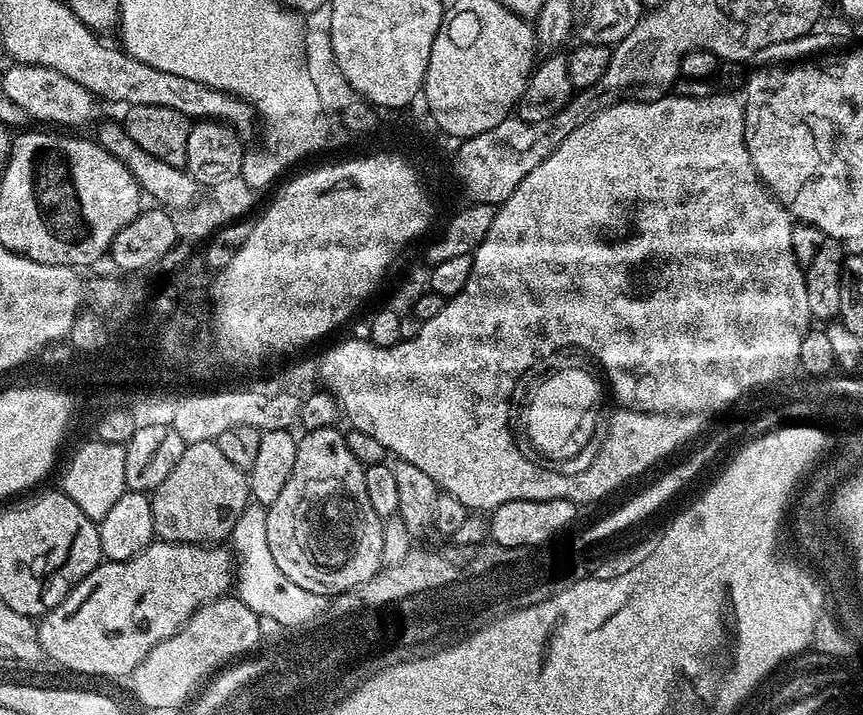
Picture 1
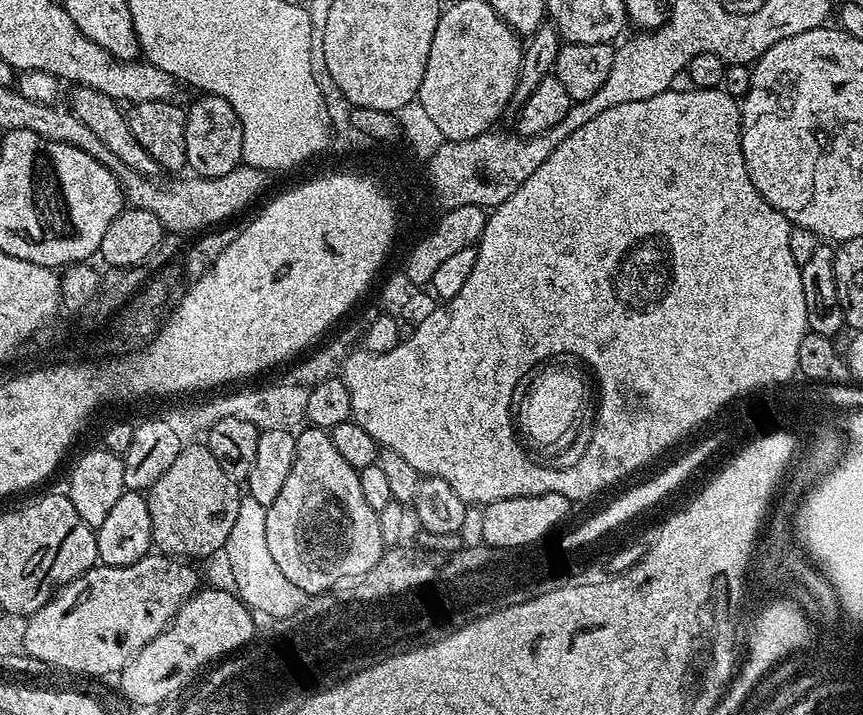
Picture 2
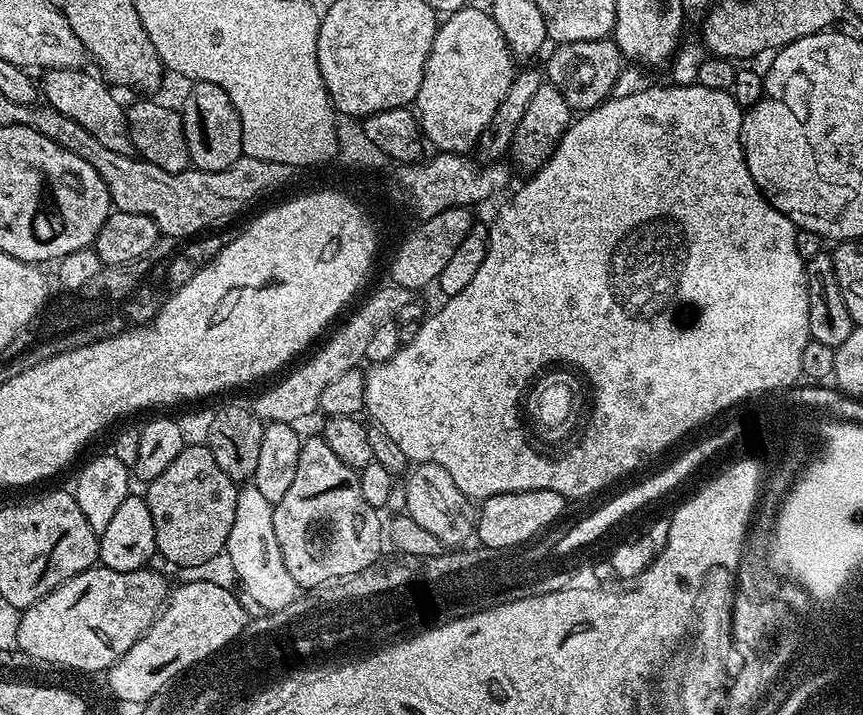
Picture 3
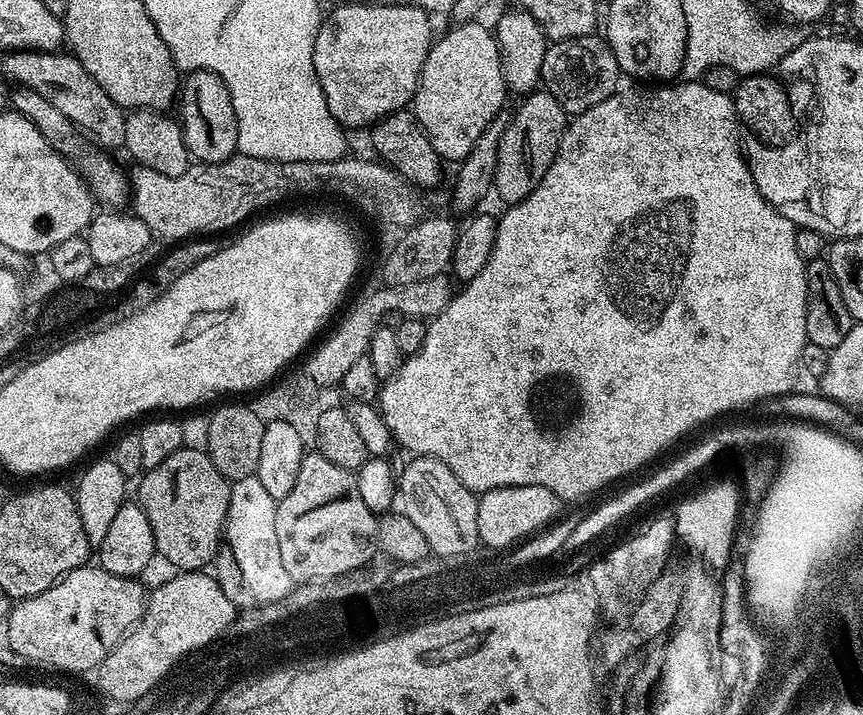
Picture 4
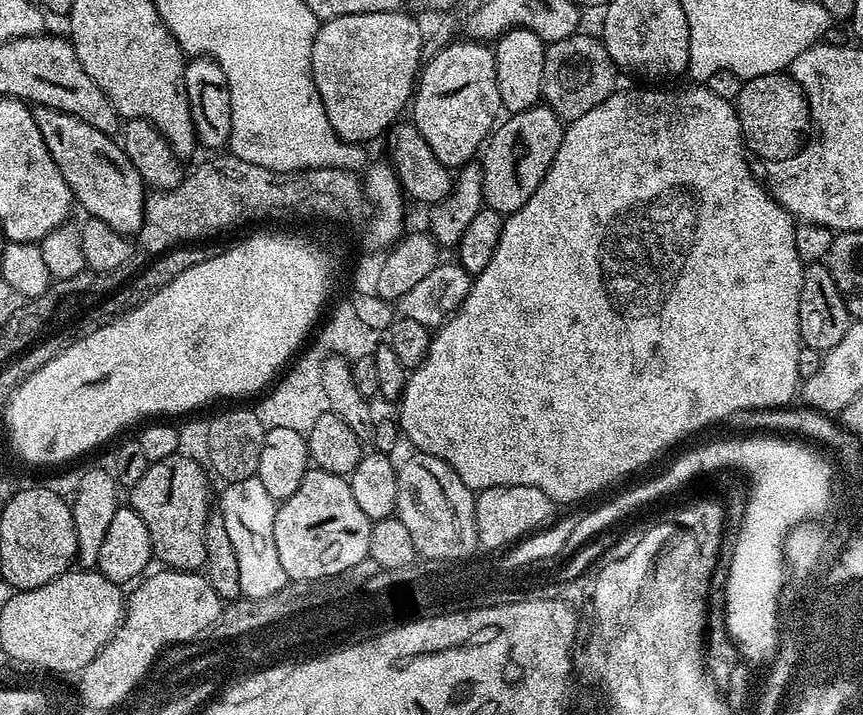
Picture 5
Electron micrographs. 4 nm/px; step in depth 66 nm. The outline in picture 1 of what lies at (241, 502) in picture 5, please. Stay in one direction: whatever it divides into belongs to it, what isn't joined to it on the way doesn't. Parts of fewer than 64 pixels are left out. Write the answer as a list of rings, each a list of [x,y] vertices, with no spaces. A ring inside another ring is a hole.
[[[249,506],[244,509],[242,518],[234,522],[230,537],[230,551],[234,557],[234,592],[241,602],[250,606],[257,616],[265,615],[280,622],[286,630],[300,630],[303,622],[312,616],[321,602],[310,590],[294,586],[278,565],[274,563],[274,554],[270,554],[270,542],[266,542],[266,511],[260,506]]]

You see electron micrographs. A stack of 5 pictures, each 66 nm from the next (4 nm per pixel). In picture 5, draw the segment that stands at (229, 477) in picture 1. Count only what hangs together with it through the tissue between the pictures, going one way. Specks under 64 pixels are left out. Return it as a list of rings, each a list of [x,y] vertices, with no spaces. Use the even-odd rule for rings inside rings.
[[[179,455],[161,460],[153,460],[148,465],[146,474],[127,493],[127,503],[146,522],[146,530],[150,530],[152,555],[157,561],[161,560],[163,567],[178,572],[194,572],[204,568],[206,556],[206,524],[210,513],[208,507],[208,476],[204,473],[205,465],[199,460]]]

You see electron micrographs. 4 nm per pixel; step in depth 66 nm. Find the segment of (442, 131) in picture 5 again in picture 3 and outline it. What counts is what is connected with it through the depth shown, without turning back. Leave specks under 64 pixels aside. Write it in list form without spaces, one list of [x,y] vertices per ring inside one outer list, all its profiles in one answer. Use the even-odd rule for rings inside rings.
[[[467,6],[439,21],[426,58],[422,86],[414,101],[423,139],[436,152],[468,154],[475,149],[494,110],[506,98],[514,75],[514,57],[491,11]]]

